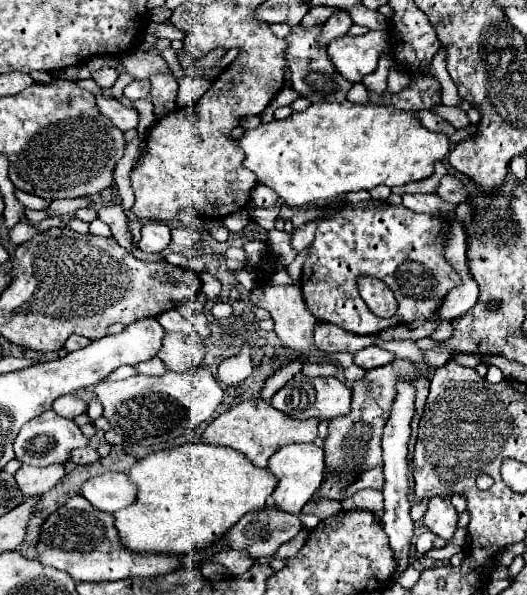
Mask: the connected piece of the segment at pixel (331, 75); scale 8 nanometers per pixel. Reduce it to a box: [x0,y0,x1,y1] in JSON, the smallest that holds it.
[286,26,352,102]

